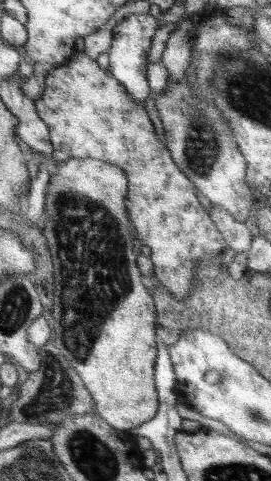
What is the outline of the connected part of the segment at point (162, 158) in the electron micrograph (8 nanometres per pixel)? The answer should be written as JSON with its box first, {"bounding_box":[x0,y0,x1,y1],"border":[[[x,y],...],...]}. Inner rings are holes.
{"bounding_box":[34,52,228,300],"border":[[[81,52],[66,65],[55,66],[45,73],[45,90],[34,102],[37,115],[45,122],[54,149],[66,152],[72,158],[91,158],[117,165],[128,178],[125,205],[136,236],[151,248],[154,276],[172,294],[183,300],[194,287],[196,266],[204,258],[223,253],[228,244],[213,224],[208,212],[196,198],[196,190],[182,170],[175,164],[166,146],[157,139],[155,128],[143,105],[133,100],[127,90],[111,76],[109,70],[100,68],[95,60]]]}

